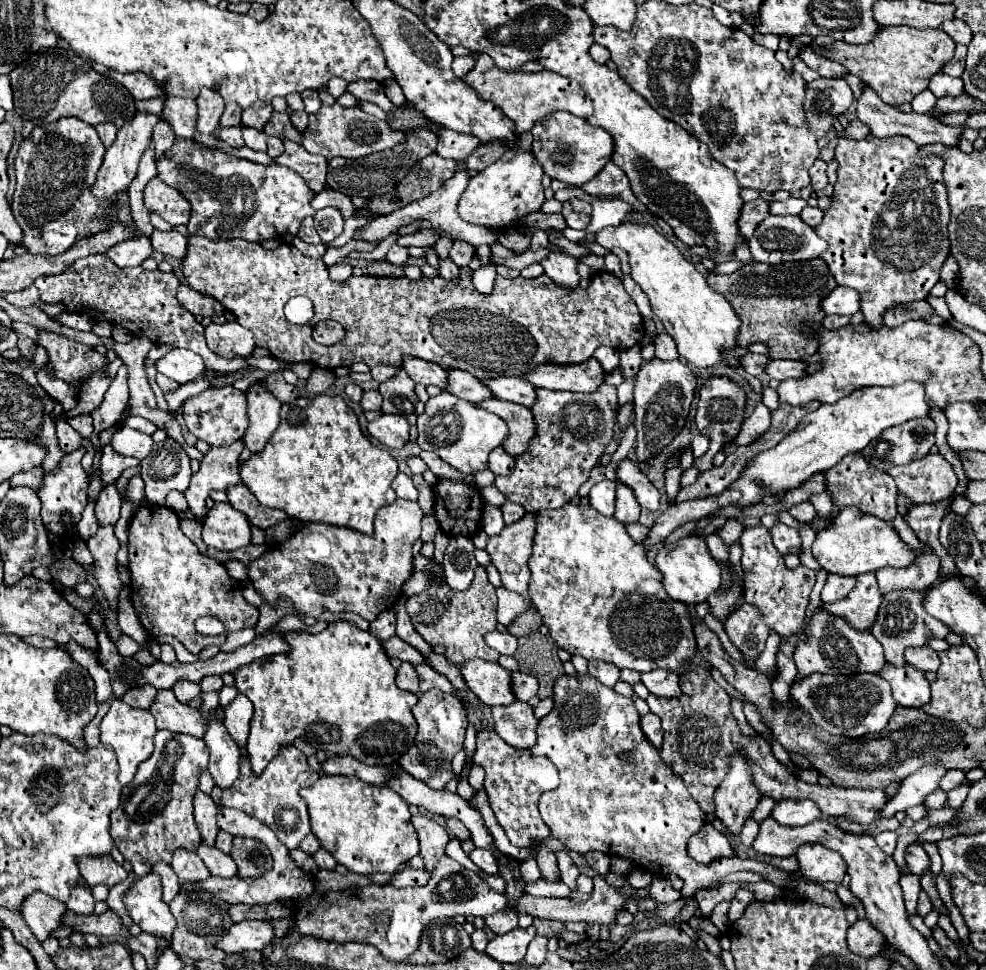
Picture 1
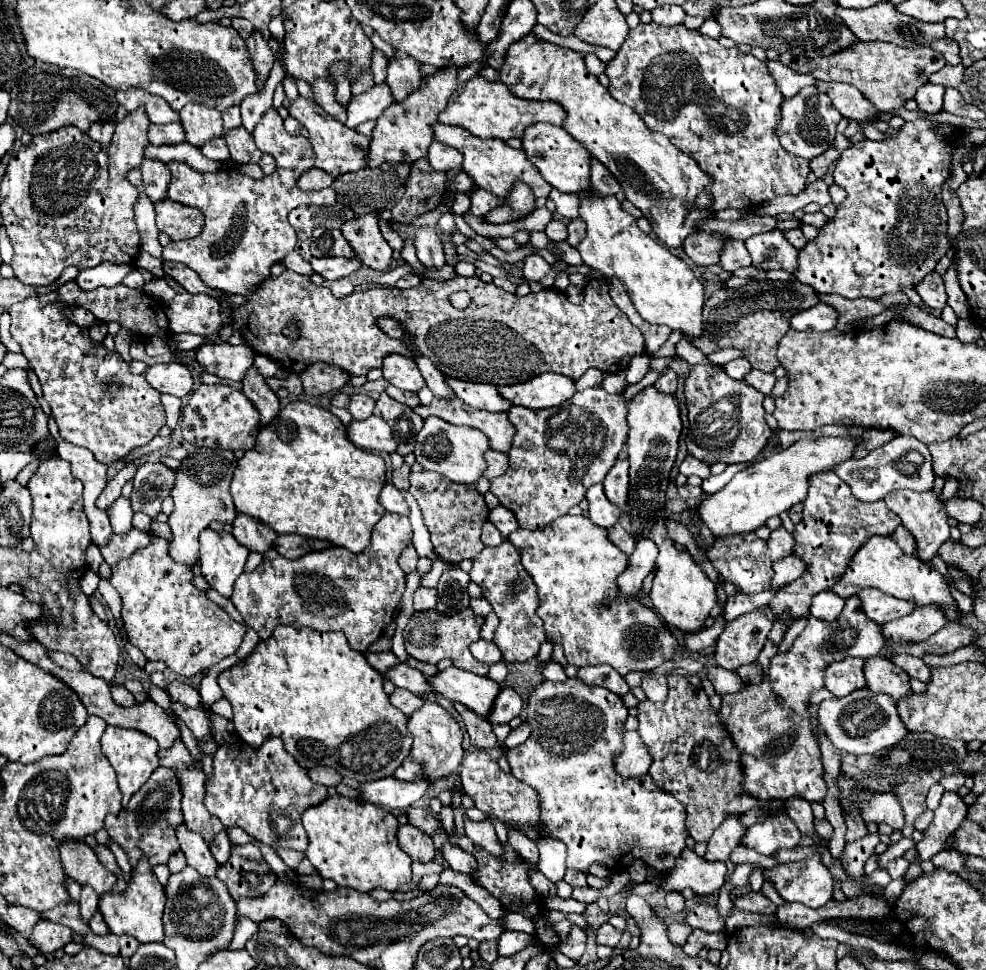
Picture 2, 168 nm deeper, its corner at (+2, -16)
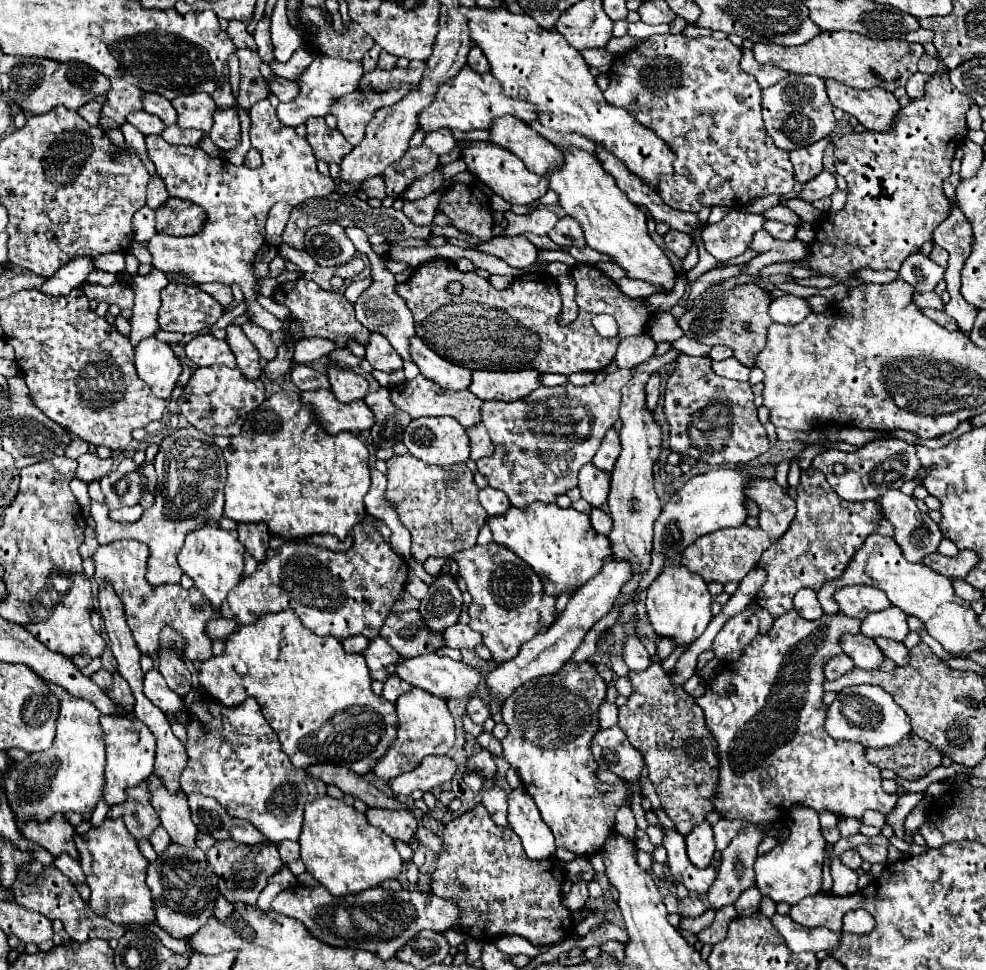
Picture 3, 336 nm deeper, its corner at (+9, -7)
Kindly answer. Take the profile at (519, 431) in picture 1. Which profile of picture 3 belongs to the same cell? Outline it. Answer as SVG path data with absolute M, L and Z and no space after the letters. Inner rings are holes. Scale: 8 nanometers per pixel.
M418 375L412 381L404 381L398 387L392 387L392 399L396 403L398 409L406 411L412 415L412 419L416 417L440 417L440 415L450 415L456 421L460 421L460 425L464 429L478 425L480 419L480 409L484 405L482 399L478 399L476 395L472 395L470 391L450 391L450 389L442 389L438 387L434 381L426 379L424 375Z

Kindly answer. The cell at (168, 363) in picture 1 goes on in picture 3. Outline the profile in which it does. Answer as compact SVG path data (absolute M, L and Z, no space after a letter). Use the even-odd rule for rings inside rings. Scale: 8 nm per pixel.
M154 337L140 341L140 345L134 351L134 365L140 379L150 385L156 397L172 397L182 367L174 357L170 345L160 343Z

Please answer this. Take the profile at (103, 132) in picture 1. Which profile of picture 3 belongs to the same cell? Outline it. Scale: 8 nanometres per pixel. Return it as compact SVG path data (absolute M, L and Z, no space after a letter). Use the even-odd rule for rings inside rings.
M90 101L90 103L86 103L84 107L80 107L78 109L78 113L90 123L90 125L98 125L98 119L100 119L100 111L102 111L102 105L98 103L98 101Z

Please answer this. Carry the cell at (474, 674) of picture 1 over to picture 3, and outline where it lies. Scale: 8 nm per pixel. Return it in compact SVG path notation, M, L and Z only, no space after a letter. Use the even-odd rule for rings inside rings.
M436 653L420 655L414 659L406 659L402 665L398 665L396 675L404 681L408 681L414 687L420 687L436 697L442 699L466 699L470 697L482 683L482 673L476 667L466 665L464 661L454 661L450 657L440 657Z

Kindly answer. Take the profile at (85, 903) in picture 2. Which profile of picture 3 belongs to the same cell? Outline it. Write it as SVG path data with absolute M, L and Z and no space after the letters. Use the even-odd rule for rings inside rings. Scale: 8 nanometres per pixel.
M60 855L58 857L58 863L56 863L56 869L60 869L74 885L86 881L86 875L84 875L80 863L76 859L72 859L70 855Z

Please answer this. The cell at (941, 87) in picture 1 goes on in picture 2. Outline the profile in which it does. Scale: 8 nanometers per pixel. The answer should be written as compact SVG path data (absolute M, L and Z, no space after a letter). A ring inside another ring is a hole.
M925 84L917 90L915 94L915 102L919 106L921 112L925 114L935 114L935 112L941 112L943 110L943 86L937 86L937 84Z

